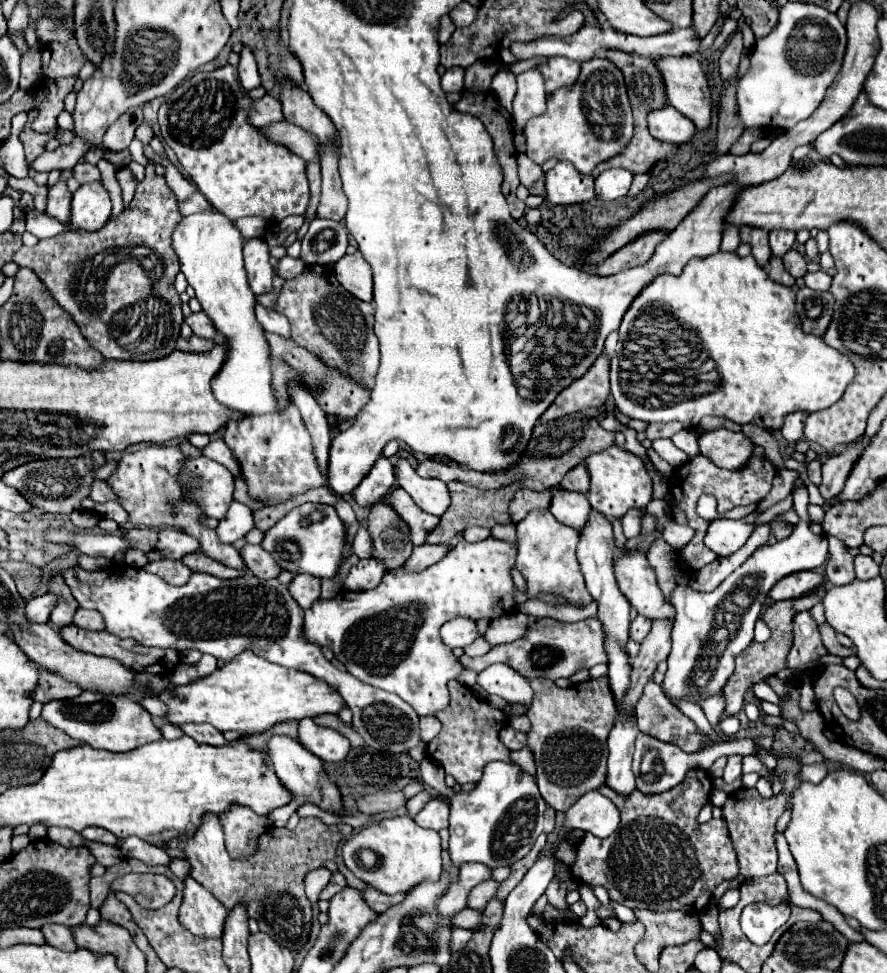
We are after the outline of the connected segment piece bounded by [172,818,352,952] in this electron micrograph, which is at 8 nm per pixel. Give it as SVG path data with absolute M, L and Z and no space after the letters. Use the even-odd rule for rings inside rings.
M300 818L296 830L270 828L260 836L260 848L256 856L232 860L224 846L224 834L220 820L204 820L200 832L188 844L172 844L188 854L192 866L192 878L214 894L230 912L236 904L244 904L248 918L256 920L260 930L268 934L276 944L300 952L310 936L312 928L312 902L304 894L304 876L320 868L326 860L334 860L336 848L352 834L346 824L326 826L320 818Z

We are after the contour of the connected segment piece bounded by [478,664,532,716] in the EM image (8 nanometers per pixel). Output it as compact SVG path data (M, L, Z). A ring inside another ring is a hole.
M492 664L486 670L478 674L478 686L486 690L486 694L496 694L508 702L504 712L512 714L512 704L532 704L532 688L530 682L520 676L518 672L512 672L506 664Z

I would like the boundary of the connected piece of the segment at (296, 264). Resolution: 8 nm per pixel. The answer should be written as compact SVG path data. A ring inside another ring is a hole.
M284 256L278 260L278 264L274 266L274 276L280 276L284 280L292 280L296 278L302 270L306 268L306 264L298 258L290 258L290 256Z

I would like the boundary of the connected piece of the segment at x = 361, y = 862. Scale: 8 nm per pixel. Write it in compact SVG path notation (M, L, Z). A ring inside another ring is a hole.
M410 816L384 818L352 834L342 846L346 868L368 886L384 892L408 892L420 880L438 880L442 876L442 846L438 832L420 828Z

